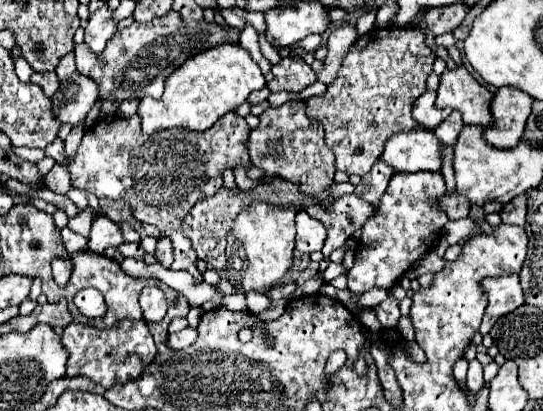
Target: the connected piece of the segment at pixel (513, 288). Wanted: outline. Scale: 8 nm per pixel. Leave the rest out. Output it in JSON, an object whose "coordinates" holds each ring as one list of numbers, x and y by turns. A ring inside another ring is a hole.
{"coordinates":[[503,274,497,278,485,278,483,288,489,296,489,306,485,310,479,332,485,336,485,334,489,334,489,330,493,328,497,318,523,306,525,298,523,298,523,290,521,290,517,274]]}

